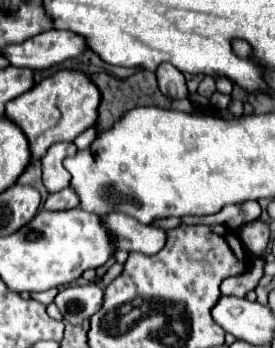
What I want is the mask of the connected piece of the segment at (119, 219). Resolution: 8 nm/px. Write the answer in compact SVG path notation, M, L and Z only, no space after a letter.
M107 214L103 218L105 218L105 226L109 226L109 230L113 230L117 238L121 238L119 250L141 252L145 256L153 256L167 242L167 232L163 228L145 226L125 214Z

